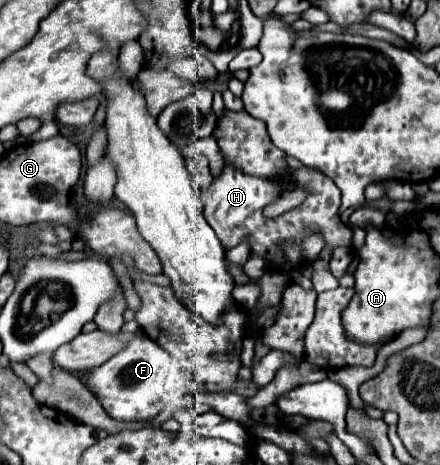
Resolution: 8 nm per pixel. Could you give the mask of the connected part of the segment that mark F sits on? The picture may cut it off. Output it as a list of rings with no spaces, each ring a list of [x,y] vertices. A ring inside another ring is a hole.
[[[132,337],[132,341],[108,359],[104,365],[94,367],[88,373],[86,387],[94,393],[94,397],[100,401],[104,411],[118,421],[142,421],[142,419],[154,419],[164,407],[164,381],[170,365],[170,355],[148,337]],[[144,397],[156,397],[156,399],[144,399]]]

